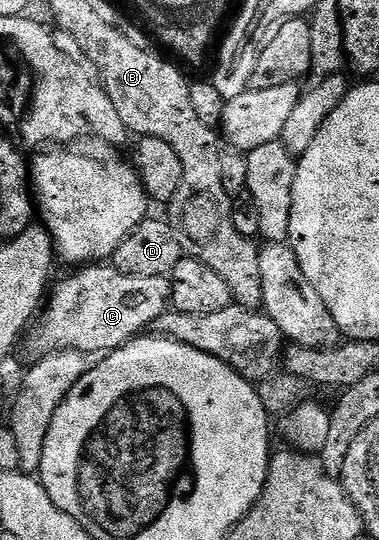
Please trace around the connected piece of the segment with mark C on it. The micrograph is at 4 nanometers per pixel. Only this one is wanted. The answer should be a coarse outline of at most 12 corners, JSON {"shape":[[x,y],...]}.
{"shape":[[83,266],[50,289],[39,354],[116,352],[171,308],[166,276]]}

